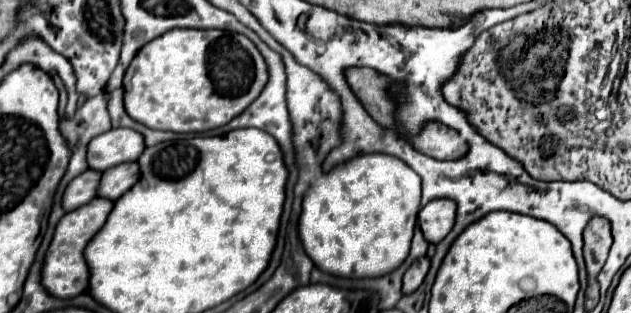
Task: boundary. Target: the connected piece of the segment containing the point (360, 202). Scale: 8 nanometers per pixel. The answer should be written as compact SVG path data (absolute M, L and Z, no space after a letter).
M362 154L322 174L304 194L298 222L300 240L314 264L336 276L372 278L396 270L408 256L414 224L420 210L420 180L402 160L388 154Z

